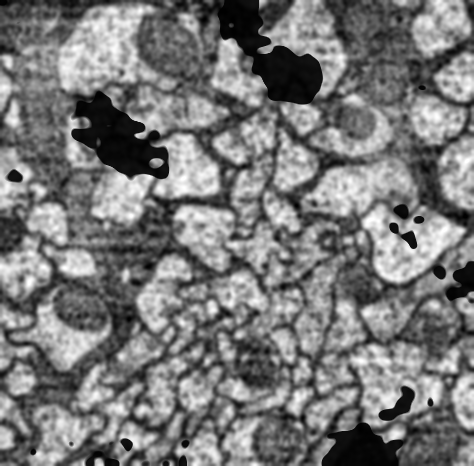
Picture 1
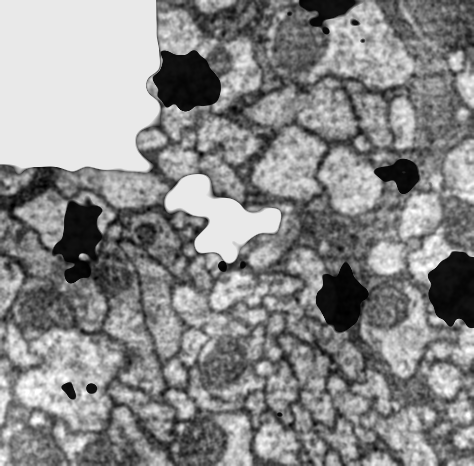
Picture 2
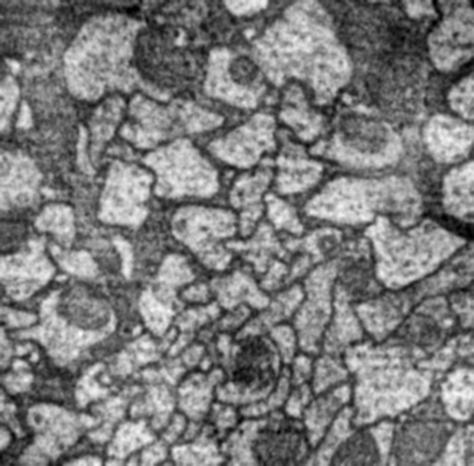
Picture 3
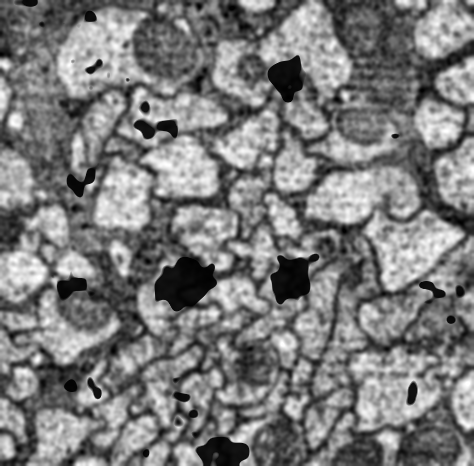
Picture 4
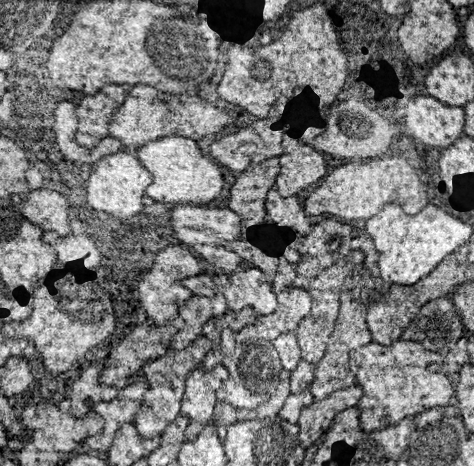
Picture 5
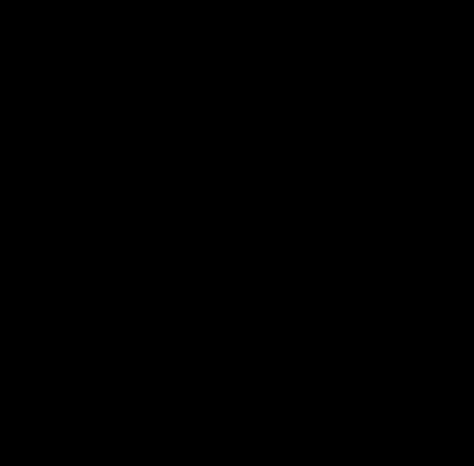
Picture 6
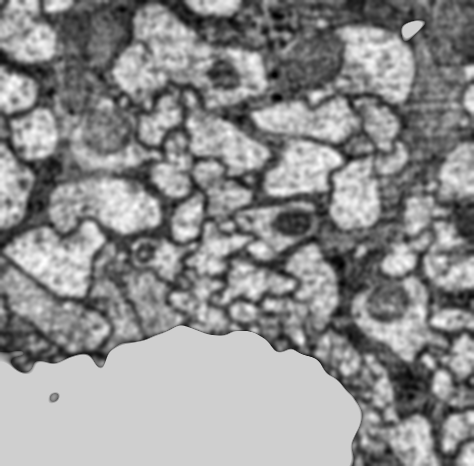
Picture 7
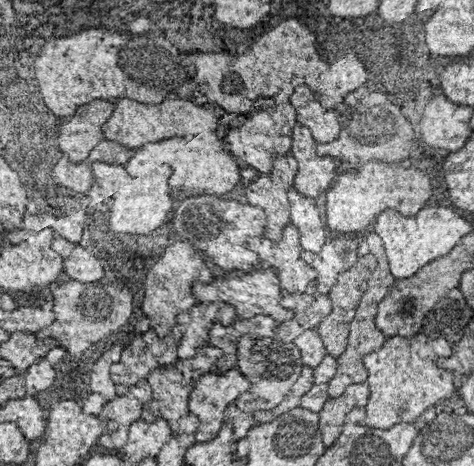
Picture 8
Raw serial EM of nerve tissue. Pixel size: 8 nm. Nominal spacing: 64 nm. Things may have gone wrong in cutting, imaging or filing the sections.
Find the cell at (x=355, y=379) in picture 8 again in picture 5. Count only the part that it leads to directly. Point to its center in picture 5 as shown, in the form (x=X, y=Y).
(x=332, y=375)

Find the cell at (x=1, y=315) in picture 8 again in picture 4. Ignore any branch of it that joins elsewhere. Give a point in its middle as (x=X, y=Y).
(x=15, y=321)

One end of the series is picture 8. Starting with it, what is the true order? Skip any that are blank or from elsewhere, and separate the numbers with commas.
8, 7, 4, 3, 1, 5, 2

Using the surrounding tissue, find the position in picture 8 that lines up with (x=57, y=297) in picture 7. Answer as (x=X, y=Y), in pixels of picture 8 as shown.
(x=414, y=272)

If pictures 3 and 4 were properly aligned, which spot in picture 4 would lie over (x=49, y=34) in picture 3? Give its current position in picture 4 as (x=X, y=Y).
(x=42, y=31)

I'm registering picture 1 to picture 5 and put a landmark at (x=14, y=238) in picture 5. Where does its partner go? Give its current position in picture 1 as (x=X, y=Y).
(x=14, y=249)

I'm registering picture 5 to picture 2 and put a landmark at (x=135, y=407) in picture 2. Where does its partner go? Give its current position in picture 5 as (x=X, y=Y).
(x=337, y=406)

